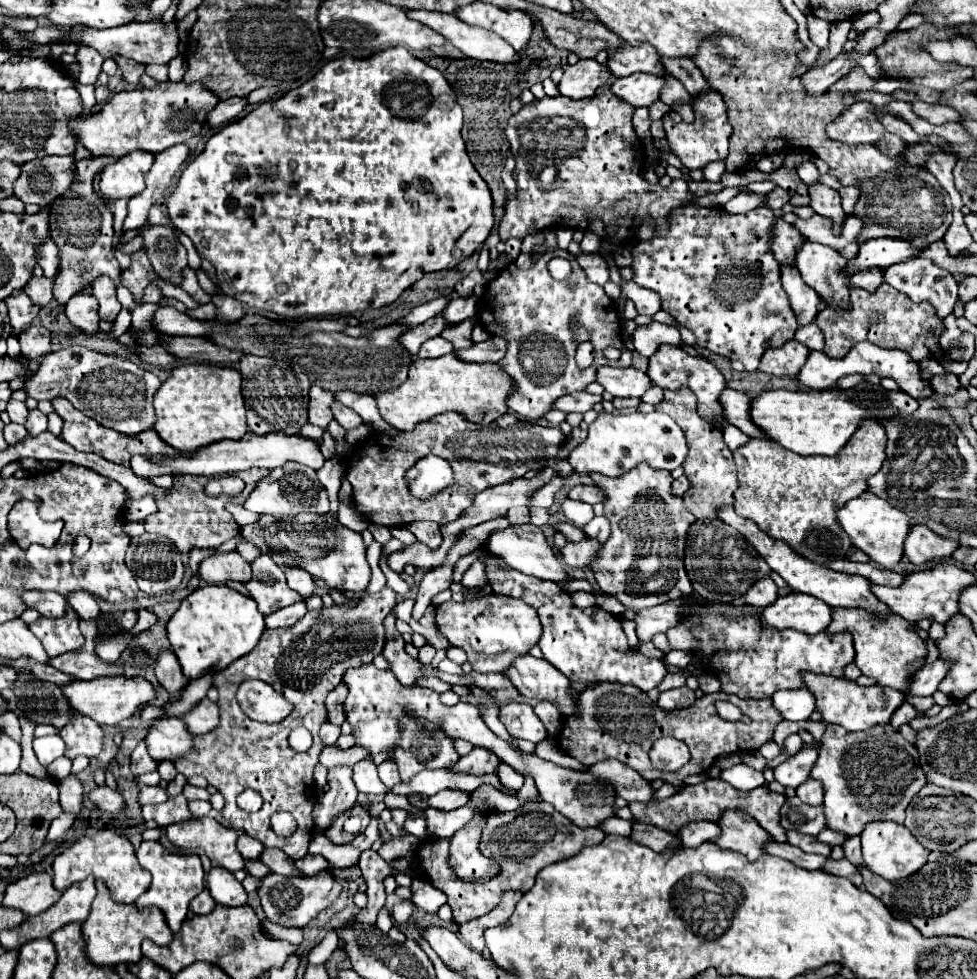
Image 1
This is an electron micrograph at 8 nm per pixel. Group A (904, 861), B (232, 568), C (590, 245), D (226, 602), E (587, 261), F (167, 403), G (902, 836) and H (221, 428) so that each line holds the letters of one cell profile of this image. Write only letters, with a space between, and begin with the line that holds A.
A G
B
C
D
E
F H

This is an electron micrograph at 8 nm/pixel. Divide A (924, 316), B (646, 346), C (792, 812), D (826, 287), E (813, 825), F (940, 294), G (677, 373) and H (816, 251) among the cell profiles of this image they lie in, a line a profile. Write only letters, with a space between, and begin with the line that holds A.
A
B
C E
D H
F
G

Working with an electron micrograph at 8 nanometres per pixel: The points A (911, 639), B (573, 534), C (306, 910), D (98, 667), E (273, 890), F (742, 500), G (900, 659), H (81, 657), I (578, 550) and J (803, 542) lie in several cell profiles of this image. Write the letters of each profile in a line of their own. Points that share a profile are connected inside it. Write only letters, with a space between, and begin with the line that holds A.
A G
B
C E
D H
F J
I

